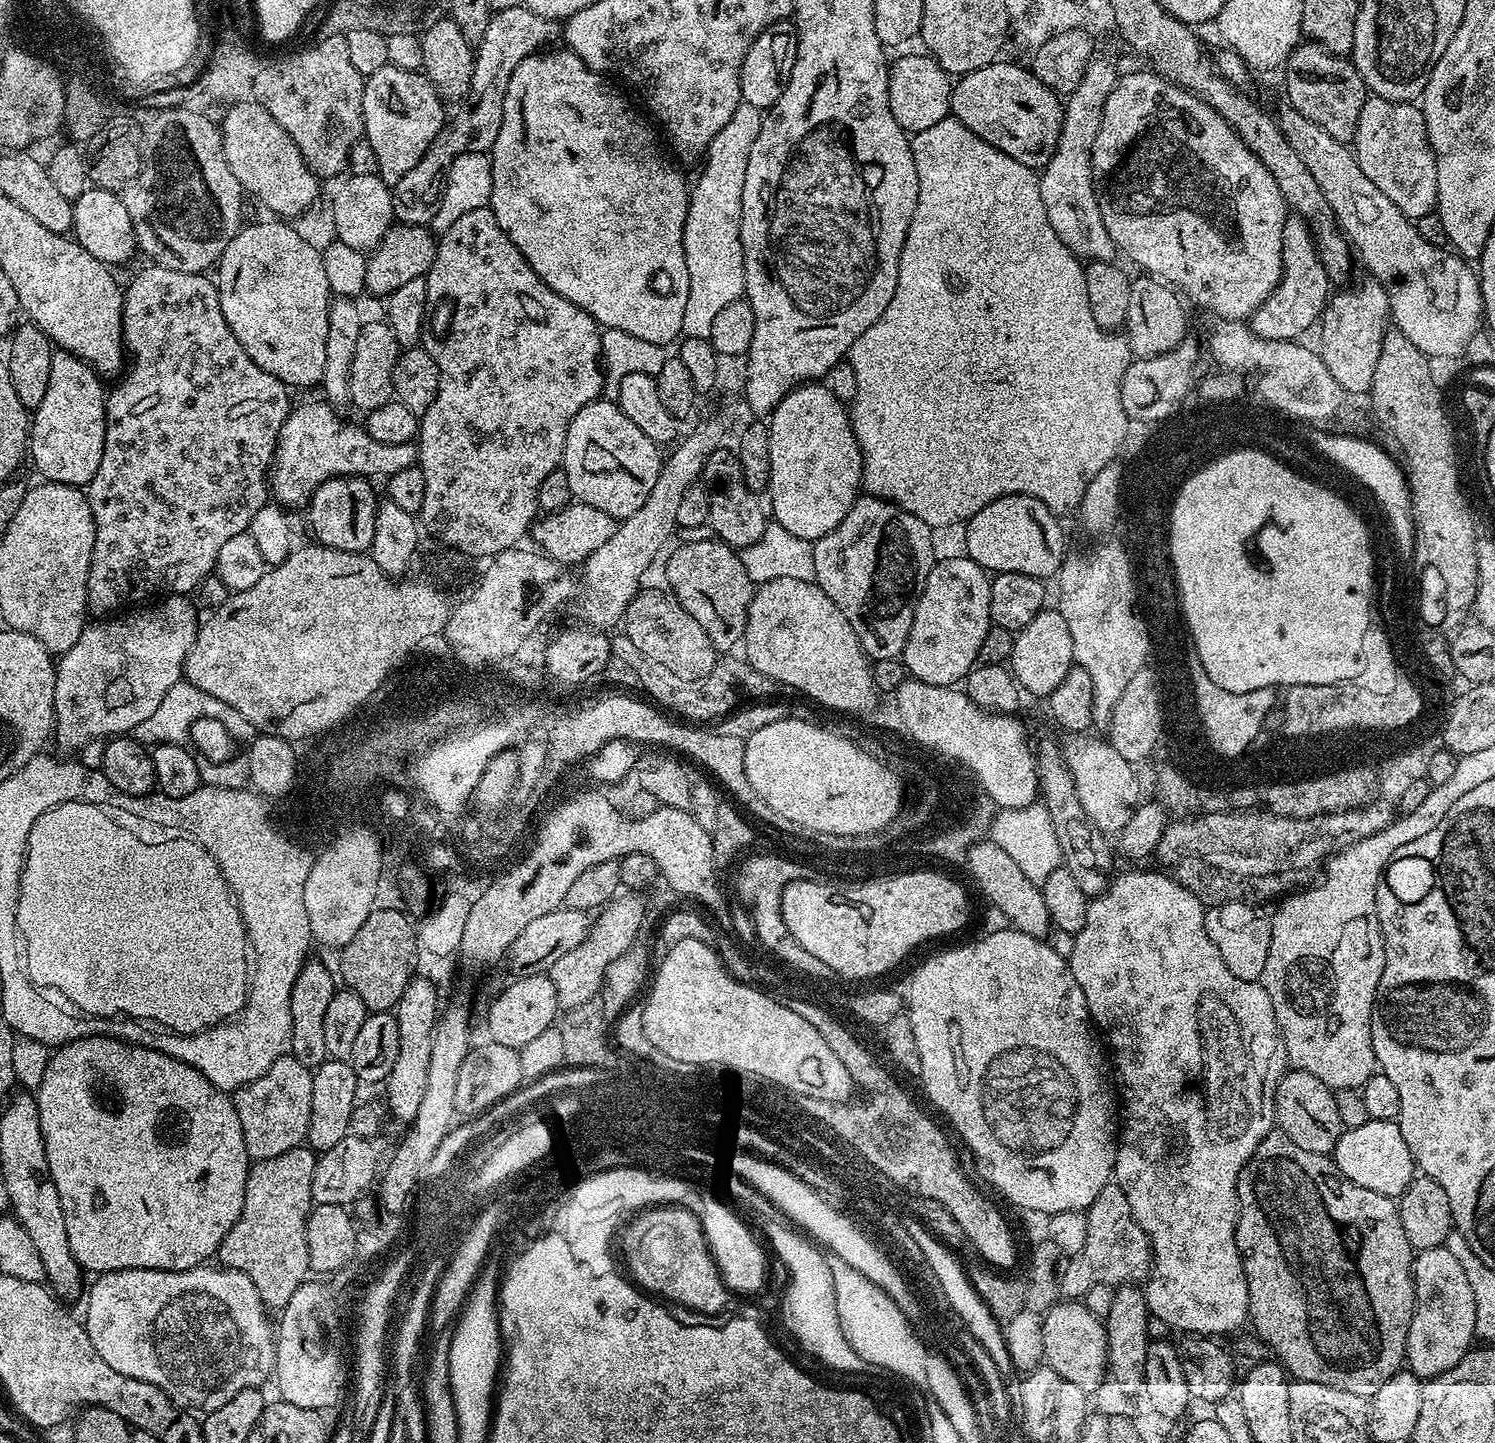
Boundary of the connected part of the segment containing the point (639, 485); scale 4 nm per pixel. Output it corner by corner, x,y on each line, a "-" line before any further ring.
601,398
582,406
578,414
570,422
570,430
566,430
566,446
564,447
564,463
562,470
566,478
570,478
570,490
573,497
581,504
598,506
598,510
606,510
617,521
624,520
650,495
654,481
658,479
662,463
662,452
657,444
650,442
626,414
611,399

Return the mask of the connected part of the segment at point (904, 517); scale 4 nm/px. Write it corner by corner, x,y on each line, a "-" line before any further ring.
861,494
850,506
846,518
842,518
830,534
813,543
814,583
828,595
834,606
838,606
838,610
842,610
842,614
846,614
860,637
860,647
873,661
895,660
903,653
920,591
934,563
932,536
933,529
926,522
914,518
914,514
882,496

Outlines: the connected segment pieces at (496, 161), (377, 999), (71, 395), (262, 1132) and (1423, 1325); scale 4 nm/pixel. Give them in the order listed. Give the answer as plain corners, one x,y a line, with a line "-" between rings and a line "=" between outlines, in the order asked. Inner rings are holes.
541,50
535,52
532,56
527,56
518,66
518,70
514,70
514,74
510,78
510,86
506,90
506,106
502,106
502,130
498,130
498,138
494,142
490,153
493,174
493,194
490,207
494,218
498,218
498,226
502,226
502,230
508,235
510,242
514,242
514,246
518,246
518,250
524,255
526,262
530,262
534,274
538,274
538,278
542,278
542,282
546,282
546,286
550,286
550,290
554,290
562,298
574,302
574,306
586,310
586,314
593,316
597,324
604,328
624,330
627,334
642,338
643,341
654,342
663,346
671,346
672,343
672,345
675,345
682,336
682,318
686,315
686,298
690,298
690,274
686,271
686,258
684,257
684,231
686,230
686,214
688,213
690,199
690,180
684,177
683,170
660,149
660,140
656,137
657,129
647,119
644,121
636,113
635,106
618,89
611,88
607,84
609,81
601,73
588,68
586,62
582,62
582,58
578,58
578,54
567,50
561,50
561,52
548,51
=
383,906
373,908
370,918
362,922
358,934
350,938
345,948
339,949
339,979
347,991
362,998
369,1013
395,1009
406,986
417,975
416,959
422,956
422,949
418,943
418,928
415,923
412,925
408,921
409,913
404,912
=
53,351
50,383
30,416
30,460
50,484
87,486
98,474
104,449
105,381
82,358
=
285,1054
254,1082
237,1088
231,1093
232,1105
238,1110
238,1122
242,1122
242,1138
246,1142
246,1150
253,1161
266,1158
278,1158
278,1154
286,1154
286,1150
301,1147
308,1139
310,1126
310,1094
312,1093
313,1069
302,1066
291,1054
=
1445,1247
1415,1253
1412,1281
1416,1305
1408,1331
1406,1364
1415,1376
1431,1378
1458,1366
1458,1362
1473,1347
1476,1336
1474,1290
1470,1290
1466,1270
1462,1270
1454,1254

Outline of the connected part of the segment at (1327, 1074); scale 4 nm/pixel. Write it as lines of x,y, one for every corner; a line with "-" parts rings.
1392,823
1388,824
1378,834
1370,834
1366,838
1354,842
1349,848
1344,848
1341,852
1335,853
1327,861
1322,873
1322,879
1319,882
1303,890
1297,890
1287,898
1281,899
1278,904
1280,909
1274,914
1271,913
1270,916
1272,922
1270,955
1266,957
1266,970
1262,970
1259,983
1264,985
1266,994
1270,994
1270,1002
1274,1002
1274,1014
1276,1015
1276,1021
1284,1039
1289,1065
1297,1072
1314,1074
1314,1078
1319,1078
1322,1082
1326,1082
1326,1086
1333,1090
1337,1088
1361,1089
1378,1068
1374,1046
1372,1045
1372,1009
1376,1006
1376,991
1380,985
1382,970
1384,969
1384,939
1382,938
1380,923
1378,922
1376,887
1381,876
1384,875
1384,870
1387,868
1389,862
1393,860
1400,848
1407,844
1406,838
1398,834
1398,828
1394,827

